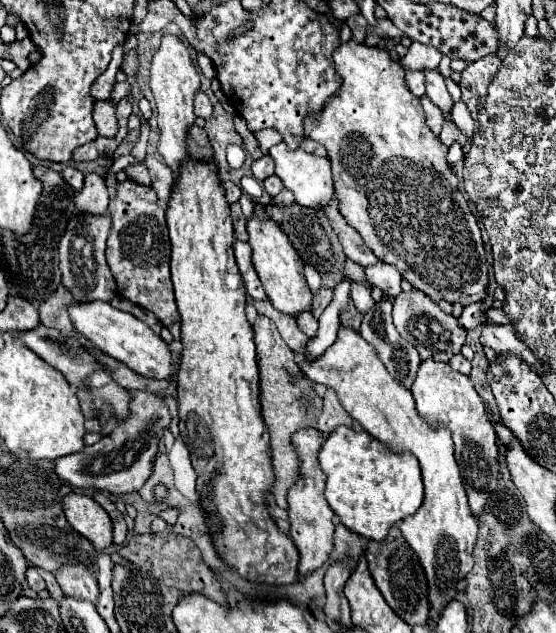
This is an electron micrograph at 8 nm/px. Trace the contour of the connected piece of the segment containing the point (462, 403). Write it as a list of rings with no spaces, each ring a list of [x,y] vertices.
[[[423,360],[419,364],[417,378],[411,386],[411,394],[415,398],[415,408],[421,416],[425,416],[431,424],[445,424],[451,430],[455,444],[455,460],[461,468],[463,488],[469,498],[469,506],[475,516],[479,516],[485,508],[485,500],[489,496],[489,488],[497,486],[499,478],[499,452],[497,452],[497,434],[487,418],[485,404],[473,388],[469,376],[461,372],[453,372],[447,362]]]

